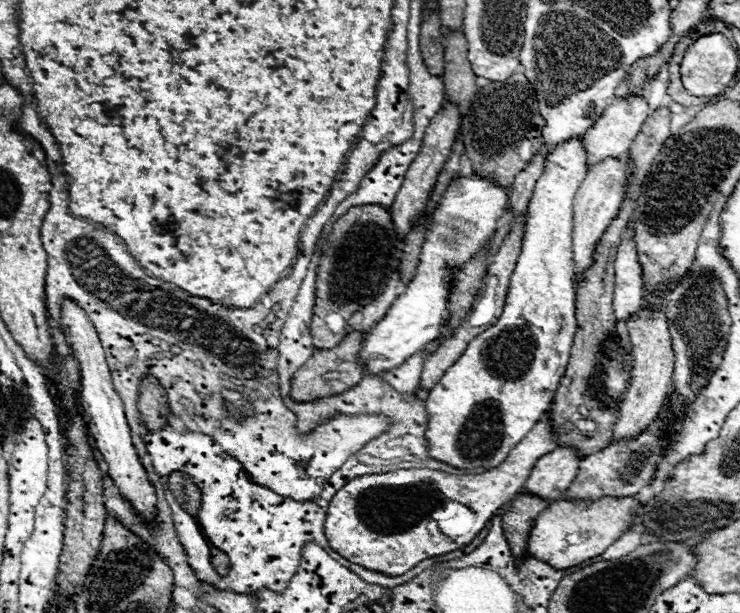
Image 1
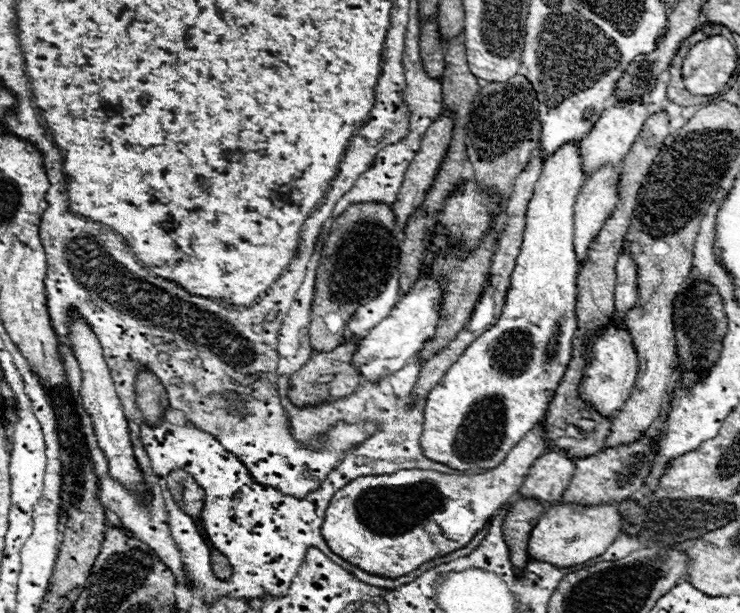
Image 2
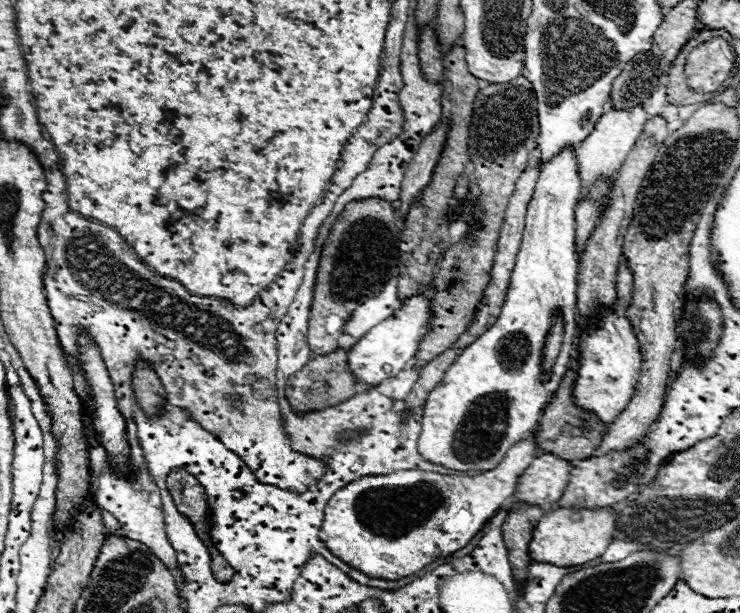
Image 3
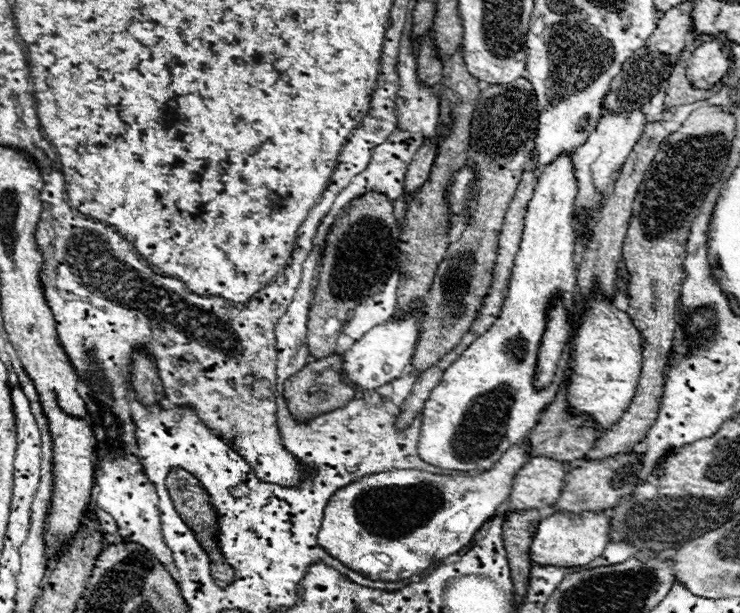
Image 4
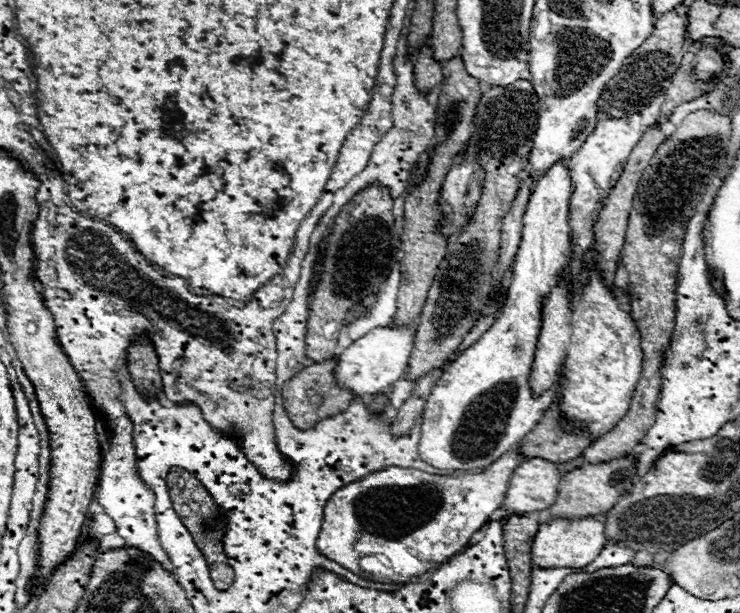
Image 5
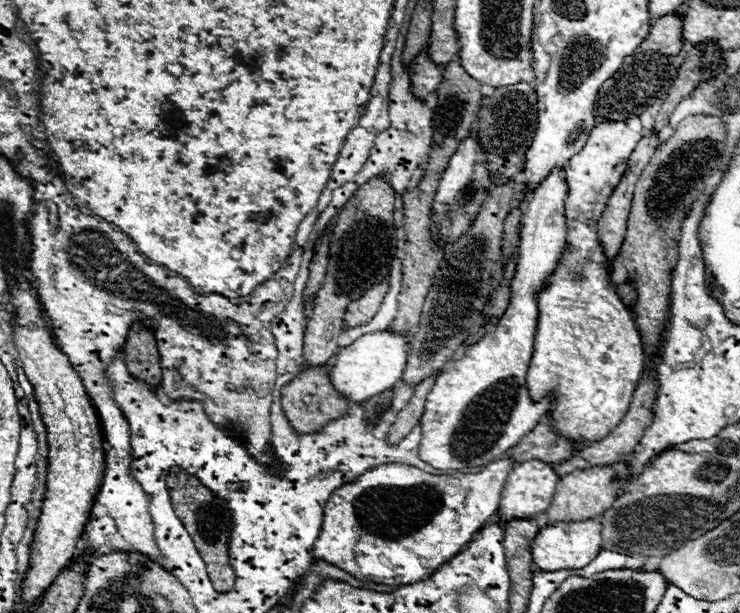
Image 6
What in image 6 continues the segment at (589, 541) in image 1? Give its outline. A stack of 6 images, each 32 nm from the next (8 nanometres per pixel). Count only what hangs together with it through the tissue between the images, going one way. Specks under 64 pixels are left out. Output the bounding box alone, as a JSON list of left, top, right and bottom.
[532,520,602,572]

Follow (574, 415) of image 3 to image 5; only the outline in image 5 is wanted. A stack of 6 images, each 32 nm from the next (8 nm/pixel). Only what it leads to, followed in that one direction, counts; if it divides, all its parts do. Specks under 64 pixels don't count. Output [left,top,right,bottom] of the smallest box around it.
[518,402,590,464]

